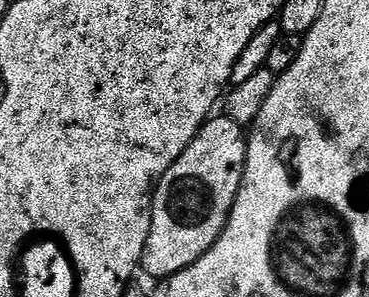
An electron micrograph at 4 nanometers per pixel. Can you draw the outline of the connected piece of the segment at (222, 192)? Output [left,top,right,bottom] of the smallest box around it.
[140,114,248,281]

